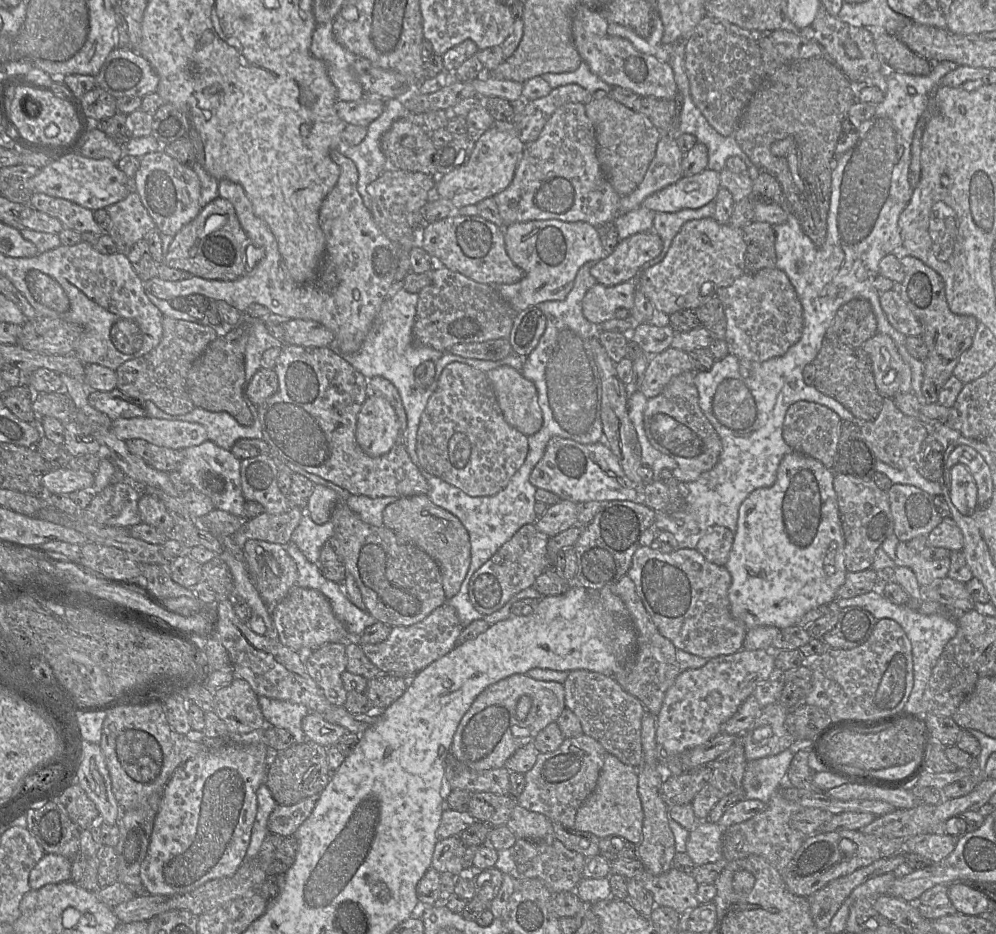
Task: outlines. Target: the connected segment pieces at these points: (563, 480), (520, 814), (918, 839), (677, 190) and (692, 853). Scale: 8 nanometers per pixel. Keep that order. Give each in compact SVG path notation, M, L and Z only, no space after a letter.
M551 438L529 481L536 488L550 491L562 500L576 504L588 501L642 502L642 491L627 478L617 457L604 441L580 444L566 438Z
M519 805L514 807L506 825L517 838L530 841L553 841L556 839L552 822L547 817Z
M933 833L920 834L905 839L904 851L901 852L915 853L936 863L953 852L959 838Z
M714 170L682 177L674 184L647 197L641 207L654 212L678 212L698 209L715 201L721 188L720 174Z
M698 821L689 830L686 853L696 866L713 863L723 858L723 829L709 821Z

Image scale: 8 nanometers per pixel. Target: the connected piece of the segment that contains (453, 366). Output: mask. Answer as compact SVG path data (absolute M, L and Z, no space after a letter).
M461 362L448 364L422 413L417 433L419 468L459 488L469 496L492 496L504 489L524 463L528 437L504 419L496 394L485 372Z

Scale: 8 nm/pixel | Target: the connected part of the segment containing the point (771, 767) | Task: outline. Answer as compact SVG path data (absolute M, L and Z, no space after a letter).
M788 748L777 755L746 761L746 769L742 781L745 799L757 799L767 804L772 794L783 786L783 781L786 778L794 753L795 748Z

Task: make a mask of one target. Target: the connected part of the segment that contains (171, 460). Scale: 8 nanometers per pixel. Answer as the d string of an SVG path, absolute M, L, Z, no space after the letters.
M131 439L125 442L130 453L140 457L156 470L168 474L177 470L183 460L183 450L156 446L142 439Z

